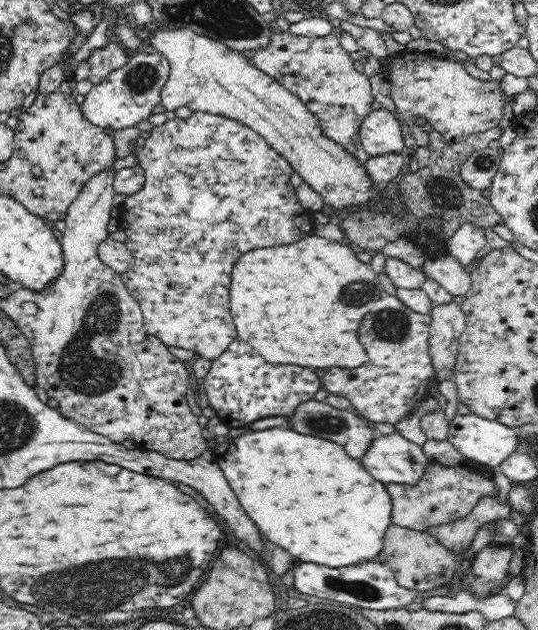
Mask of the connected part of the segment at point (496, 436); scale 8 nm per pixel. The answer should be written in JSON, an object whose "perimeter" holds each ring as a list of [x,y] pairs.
{"perimeter":[[[472,413],[463,417],[457,415],[449,424],[448,440],[450,443],[460,451],[460,454],[464,454],[466,458],[472,459],[480,465],[492,468],[500,466],[508,456],[517,452],[519,437],[514,429],[504,426],[504,424],[480,418]]]}

